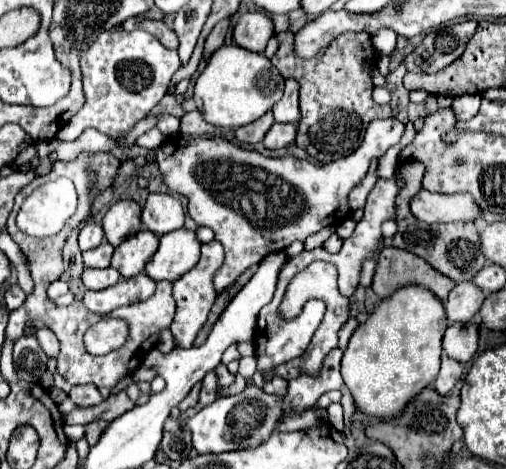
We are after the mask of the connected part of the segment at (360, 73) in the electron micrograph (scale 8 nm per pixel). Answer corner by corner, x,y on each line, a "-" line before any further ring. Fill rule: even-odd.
292,31
276,33
276,39
278,39
278,51
272,59
274,67
282,73
282,77
292,77
300,85
302,119
298,123
296,145
302,147
308,155
312,155
320,163
330,163
330,161
342,159
342,157
354,153
356,147
360,147
360,143
364,139
364,131
372,119
392,117
392,107
388,107
388,105
382,107
382,105
374,103
374,99
372,99
374,85
370,79
370,69
374,65
378,65
380,55
374,49
372,37
368,33
360,31
360,33
340,35
326,51
322,51
322,55
318,55
318,59
294,59
294,51
292,51
294,49
294,33

